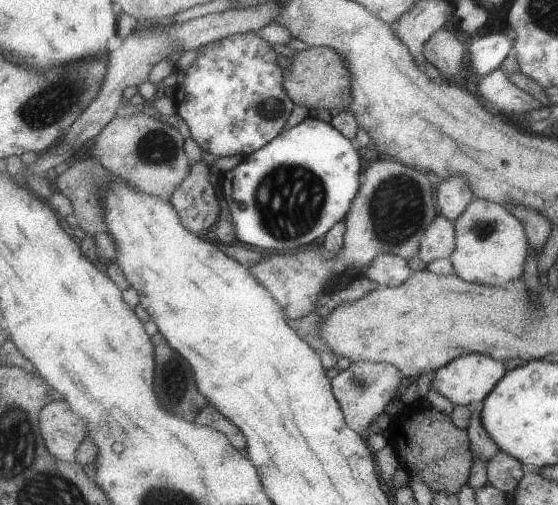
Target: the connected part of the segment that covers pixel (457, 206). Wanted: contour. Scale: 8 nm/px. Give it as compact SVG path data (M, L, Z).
M460 175L444 179L440 183L440 187L436 187L438 214L442 214L452 221L458 219L475 198L468 181Z

